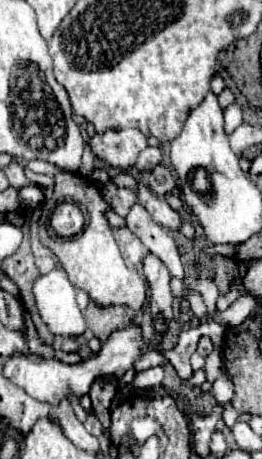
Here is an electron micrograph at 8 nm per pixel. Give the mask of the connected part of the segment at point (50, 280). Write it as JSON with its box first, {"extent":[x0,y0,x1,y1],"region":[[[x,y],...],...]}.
{"extent":[33,268,87,338],"region":[[[61,268],[43,274],[33,284],[37,310],[49,332],[55,336],[77,338],[87,330],[87,322],[77,306],[77,288]]]}

